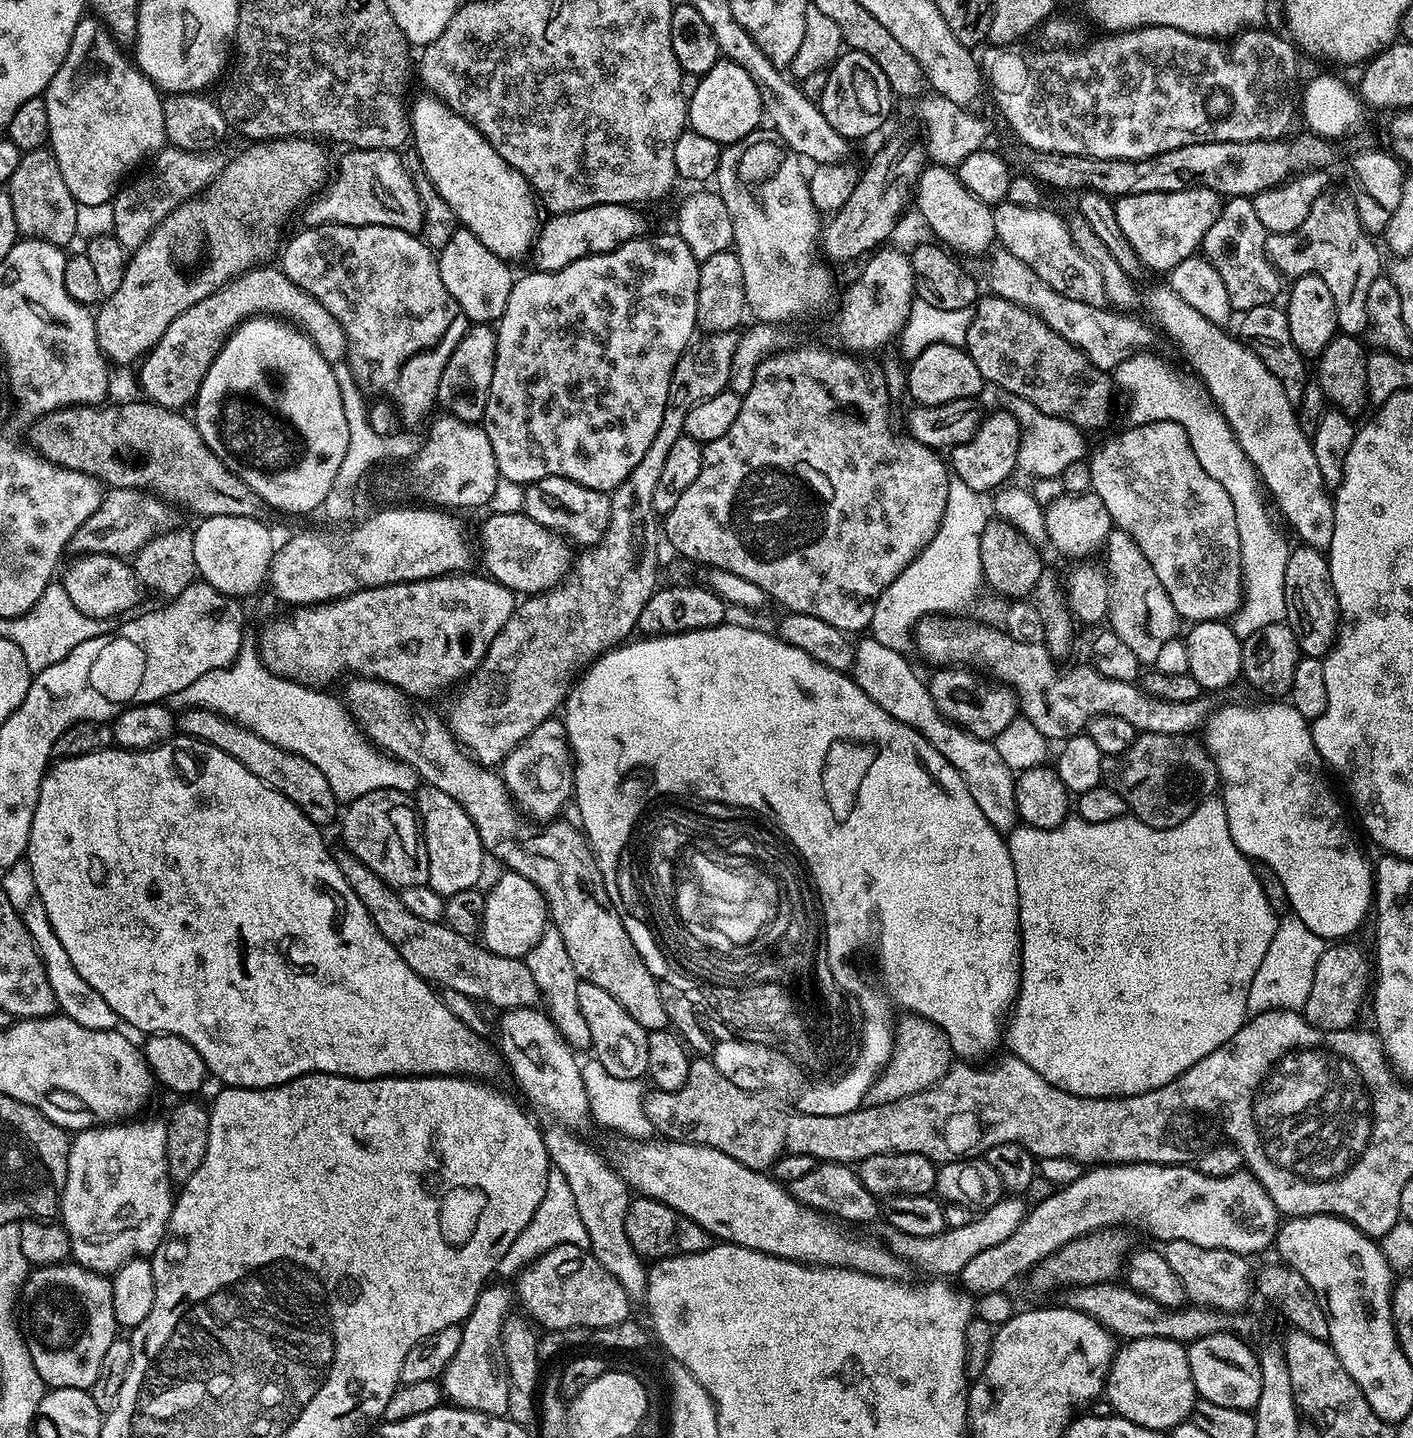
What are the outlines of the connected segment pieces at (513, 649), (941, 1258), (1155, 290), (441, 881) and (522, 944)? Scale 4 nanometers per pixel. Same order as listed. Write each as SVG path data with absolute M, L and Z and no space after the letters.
M732 330L704 334L693 339L687 350L678 358L678 366L674 366L666 414L662 414L662 426L658 426L658 434L654 434L650 450L646 450L642 462L638 462L638 466L634 466L634 470L630 470L630 474L610 494L610 522L602 542L581 551L573 559L567 576L559 584L521 599L513 608L506 626L502 626L494 642L490 642L490 650L486 650L484 661L459 685L460 693L453 698L452 705L448 708L448 716L446 712L446 725L457 745L477 764L503 765L504 759L543 720L549 719L555 713L552 712L555 708L557 711L567 700L578 669L586 661L623 643L629 637L627 635L637 629L642 606L650 602L658 587L656 571L660 568L662 520L654 510L654 490L658 487L662 466L670 455L670 446L674 446L674 442L678 442L678 438L684 435L686 414L690 414L690 410L698 406L698 402L714 398L714 394L729 387L732 379L732 355L737 339L737 333Z
M1005 1195L994 1206L976 1214L973 1220L968 1220L965 1224L958 1225L957 1228L945 1227L944 1231L926 1238L902 1234L897 1228L890 1227L883 1229L882 1238L887 1245L890 1245L897 1253L903 1254L909 1261L910 1259L917 1260L922 1267L933 1272L931 1274L933 1277L952 1278L960 1273L962 1266L966 1266L966 1262L970 1262L970 1258L982 1254L982 1250L990 1250L990 1246L998 1246L998 1242L1006 1242L1006 1238L1010 1238L1018 1230L1030 1209L1027 1203L1024 1205L1020 1200L1023 1199L1019 1195Z
M1161 282L1161 284L1152 284L1146 287L1141 291L1140 302L1141 305L1144 304L1147 312L1158 324L1157 329L1162 334L1164 332L1174 342L1189 365L1186 366L1197 376L1219 407L1227 424L1234 430L1243 453L1250 458L1251 464L1255 466L1263 487L1298 534L1301 539L1299 541L1309 548L1326 550L1331 539L1334 538L1335 499L1325 479L1322 478L1318 462L1315 461L1312 441L1302 432L1297 409L1287 398L1281 382L1270 370L1266 369L1266 364L1242 340L1235 335L1230 336L1226 332L1227 329L1210 322L1208 318L1194 309L1194 306L1187 305L1170 284Z
M424 786L418 792L418 819L430 862L427 886L443 898L476 888L484 872L486 853L470 814L454 798L450 798L450 794L442 794L442 790Z
M511 870L501 873L496 885L487 889L484 897L484 915L480 917L481 929L478 936L489 952L523 958L538 942L538 938L542 938L545 928L549 927L548 904L538 886L522 878L522 874Z

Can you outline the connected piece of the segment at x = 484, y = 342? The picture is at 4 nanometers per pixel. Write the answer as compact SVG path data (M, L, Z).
M472 324L462 334L454 354L446 362L446 370L442 370L442 378L438 382L439 405L449 415L456 416L467 424L480 424L484 418L486 402L490 398L490 382L494 378L494 358L496 357L496 330L492 324Z

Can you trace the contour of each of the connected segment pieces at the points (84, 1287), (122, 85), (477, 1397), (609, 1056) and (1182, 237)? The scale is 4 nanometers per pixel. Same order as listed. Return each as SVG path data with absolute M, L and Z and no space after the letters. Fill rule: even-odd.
M75 1262L33 1267L20 1288L18 1324L26 1333L34 1370L49 1389L91 1389L110 1342L118 1339L111 1279Z
M85 15L74 30L74 38L70 38L70 50L66 50L66 58L62 66L58 66L58 74L54 74L43 94L46 114L50 118L48 144L77 205L102 206L109 203L121 187L120 179L139 160L147 161L166 144L161 89L141 68L136 67L129 53L127 56L124 52L127 51L95 15Z
M489 1283L481 1290L478 1302L474 1302L474 1310L462 1325L462 1343L458 1345L458 1350L454 1350L454 1358L450 1358L442 1377L443 1395L449 1396L452 1399L449 1401L455 1407L468 1408L487 1416L507 1416L508 1370L503 1356L503 1326L506 1317L512 1312L514 1292L511 1287L503 1288L503 1283L497 1283Z
M580 983L578 1006L586 1017L586 1026L590 1026L591 1051L594 1053L594 1059L602 1062L602 1066L606 1066L606 1074L614 1074L614 1078L640 1080L648 1071L646 1062L648 1031L638 1026L638 1022L634 1022L634 1018L630 1018L630 1014L626 1014L626 1010L622 1010L622 1006L618 1006L618 1002L614 1002L614 998L610 998L610 994L606 994L606 990L599 986Z
M1181 188L1178 192L1130 194L1115 201L1116 221L1126 242L1138 254L1145 269L1167 274L1178 262L1197 255L1206 238L1206 230L1220 216L1222 197L1209 188Z

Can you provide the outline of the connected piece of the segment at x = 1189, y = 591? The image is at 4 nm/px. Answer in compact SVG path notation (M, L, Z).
M1155 420L1149 424L1128 426L1125 432L1110 437L1093 456L1092 454L1093 452L1088 460L1090 478L1092 479L1091 491L1102 498L1113 525L1126 529L1142 546L1146 560L1150 562L1150 566L1154 566L1154 574L1158 574L1162 586L1166 586L1166 594L1170 594L1170 602L1174 602L1177 617L1184 619L1185 616L1188 622L1195 622L1197 620L1224 620L1235 616L1242 607L1244 582L1240 563L1238 522L1234 522L1234 502L1230 502L1230 494L1226 494L1226 490L1222 490L1222 485L1214 482L1214 478L1210 478L1210 474L1206 474L1206 470L1202 470L1202 462L1198 462L1198 454L1194 454L1194 450L1190 446L1190 438L1186 438L1186 430L1182 430L1182 426L1178 426L1178 422L1169 420Z

